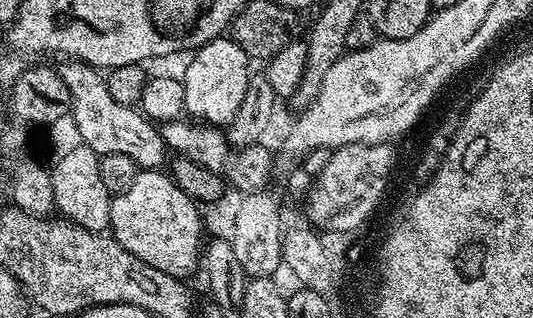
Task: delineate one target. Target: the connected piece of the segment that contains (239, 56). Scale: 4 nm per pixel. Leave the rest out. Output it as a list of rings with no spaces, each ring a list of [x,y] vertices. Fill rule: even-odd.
[[[221,35],[191,54],[192,62],[182,72],[187,116],[217,127],[227,126],[242,104],[250,76],[250,59],[231,36]]]

